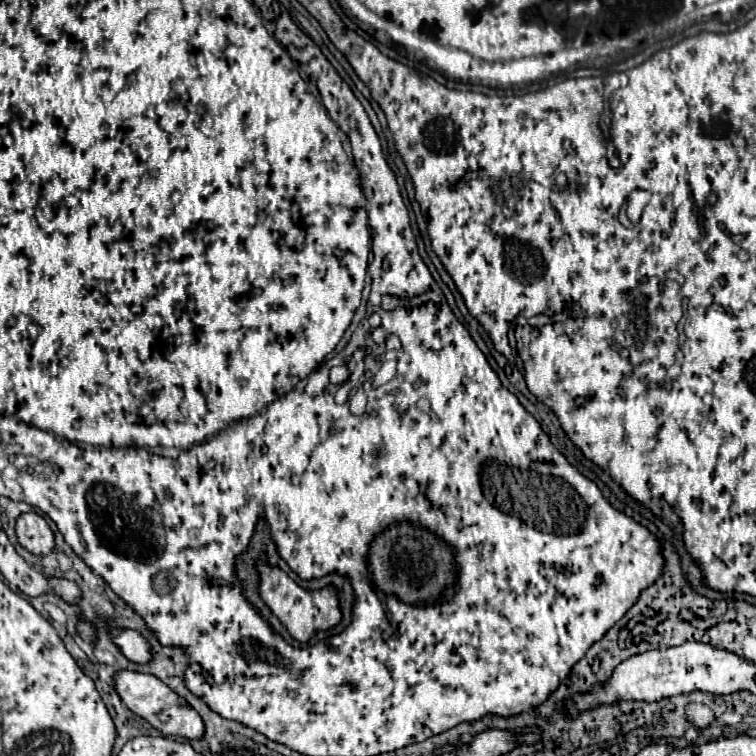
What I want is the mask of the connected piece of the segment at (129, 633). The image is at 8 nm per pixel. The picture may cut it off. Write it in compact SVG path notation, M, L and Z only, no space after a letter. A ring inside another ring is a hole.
M119 630L113 634L113 642L121 648L121 652L133 660L133 662L147 662L149 656L149 644L145 642L145 638L141 638L137 632L133 630Z

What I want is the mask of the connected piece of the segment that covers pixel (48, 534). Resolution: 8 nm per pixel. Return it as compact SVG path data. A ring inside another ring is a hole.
M27 512L21 514L17 518L15 524L15 532L17 532L17 540L23 548L27 548L31 554L49 554L55 548L53 542L53 530L49 528L49 524L45 522L43 516L39 516L37 512Z

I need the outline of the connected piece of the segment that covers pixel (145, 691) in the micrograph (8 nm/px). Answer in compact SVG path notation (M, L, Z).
M119 670L113 676L113 688L117 690L121 702L133 714L147 720L161 734L165 734L165 736L183 736L183 738L201 738L203 736L201 716L183 698L179 698L169 686L165 686L159 678L155 678L151 674Z

